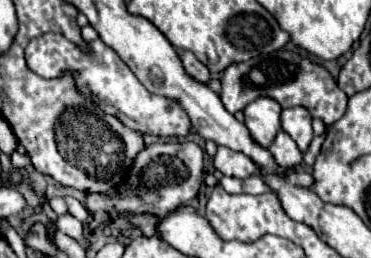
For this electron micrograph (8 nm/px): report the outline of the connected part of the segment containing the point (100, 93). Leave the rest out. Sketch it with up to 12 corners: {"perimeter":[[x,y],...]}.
{"perimeter":[[50,32],[26,62],[76,72],[92,100],[136,132],[192,134],[176,100],[150,94],[100,38],[90,50]]}

